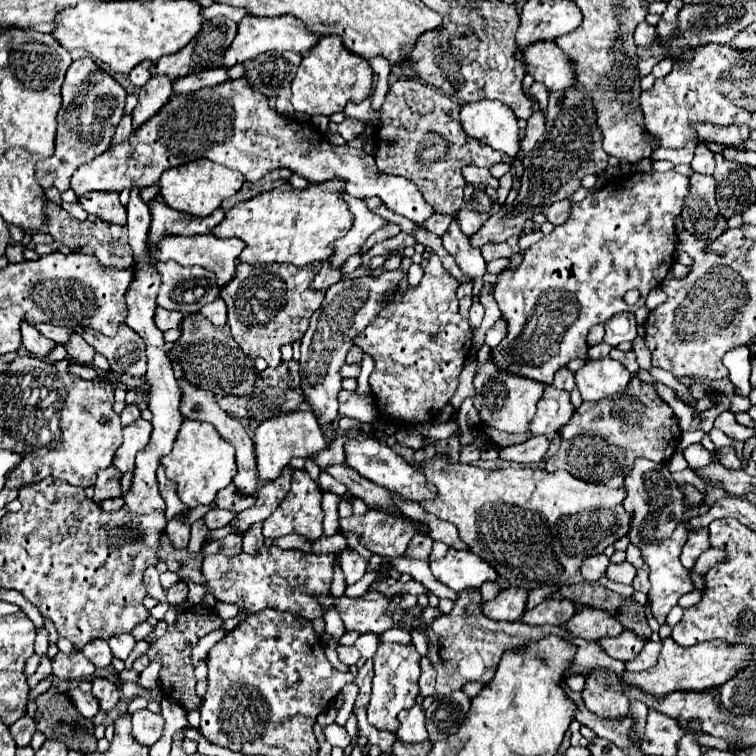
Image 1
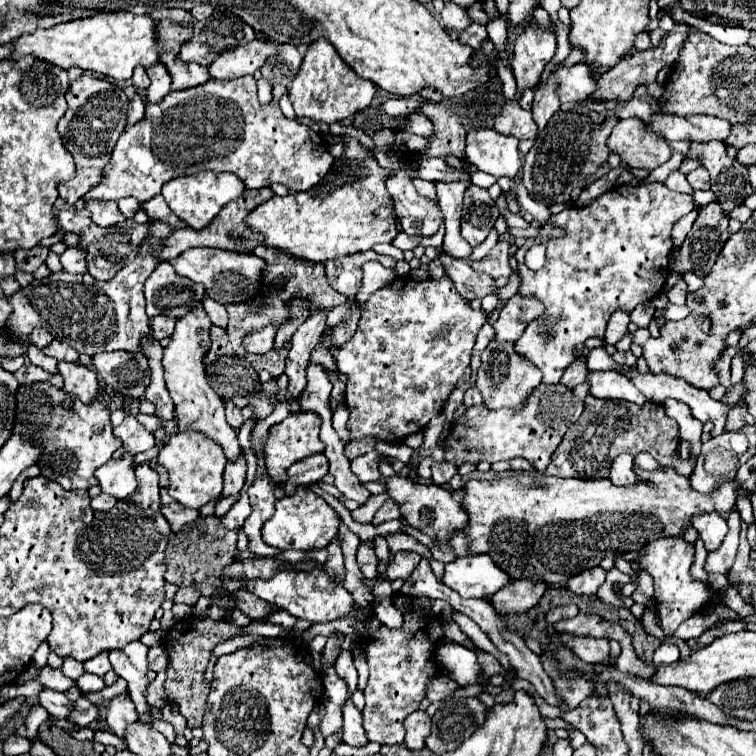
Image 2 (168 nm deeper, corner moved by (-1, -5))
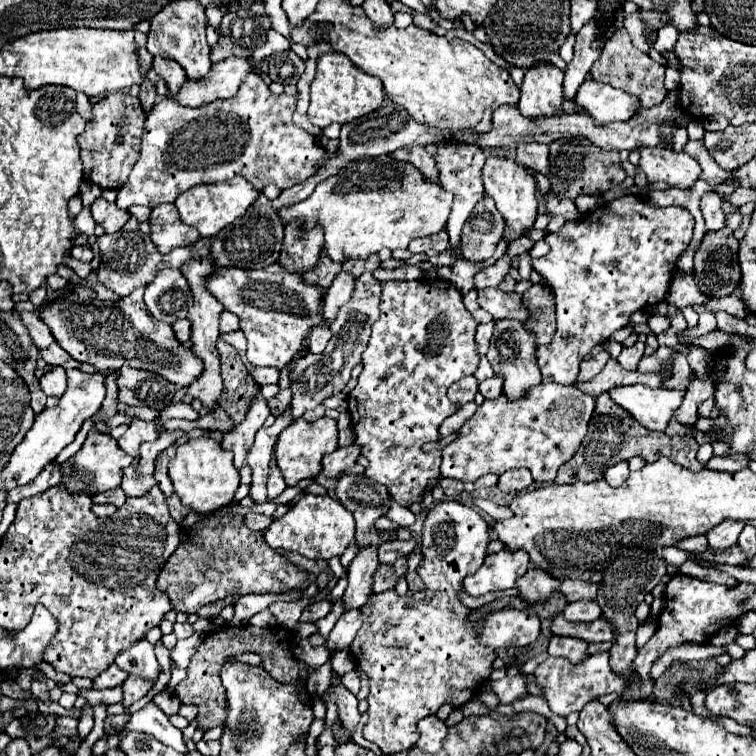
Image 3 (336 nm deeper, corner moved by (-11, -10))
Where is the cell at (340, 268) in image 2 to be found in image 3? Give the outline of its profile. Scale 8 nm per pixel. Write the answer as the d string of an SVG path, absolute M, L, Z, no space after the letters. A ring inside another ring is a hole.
M349 259L347 263L343 263L343 271L359 279L367 271L367 259Z

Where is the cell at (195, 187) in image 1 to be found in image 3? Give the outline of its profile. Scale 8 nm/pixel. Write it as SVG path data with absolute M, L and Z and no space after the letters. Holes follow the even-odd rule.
M233 177L231 181L223 181L223 183L191 187L177 197L175 205L177 205L181 221L185 225L195 227L201 237L215 237L223 227L233 223L237 217L245 215L247 207L253 203L253 199L257 195L259 195L259 191L255 191L255 187L251 187L251 183L247 183L243 177Z

